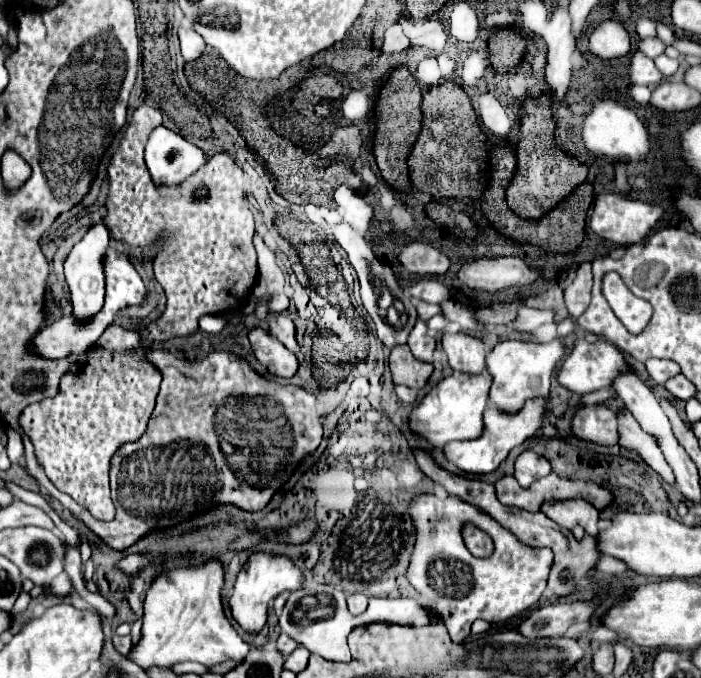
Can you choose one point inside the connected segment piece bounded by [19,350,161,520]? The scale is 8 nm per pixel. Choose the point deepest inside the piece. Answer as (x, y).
(74, 446)

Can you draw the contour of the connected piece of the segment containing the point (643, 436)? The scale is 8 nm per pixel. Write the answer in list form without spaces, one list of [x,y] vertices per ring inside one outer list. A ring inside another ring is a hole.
[[[623,408],[619,414],[619,444],[633,450],[635,454],[639,454],[651,468],[657,470],[657,474],[667,482],[667,484],[675,484],[673,478],[673,470],[669,468],[669,464],[665,462],[657,442],[653,436],[649,436],[639,424],[637,420],[629,414],[627,408]]]

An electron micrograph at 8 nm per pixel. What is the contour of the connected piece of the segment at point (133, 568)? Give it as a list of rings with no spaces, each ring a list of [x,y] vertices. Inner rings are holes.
[[[133,554],[133,556],[123,558],[123,560],[119,562],[119,568],[121,568],[125,574],[133,574],[133,572],[139,572],[141,568],[145,568],[145,564],[147,564],[147,560],[145,560],[143,556]]]

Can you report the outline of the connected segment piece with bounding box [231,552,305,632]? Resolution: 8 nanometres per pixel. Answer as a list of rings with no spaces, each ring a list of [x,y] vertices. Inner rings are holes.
[[[269,552],[251,554],[247,558],[247,562],[243,564],[239,576],[237,576],[235,590],[233,590],[233,596],[231,596],[233,618],[247,632],[259,632],[265,626],[265,620],[267,620],[267,604],[269,604],[269,600],[273,600],[283,590],[299,590],[299,588],[303,588],[303,582],[305,582],[303,572],[299,570],[299,566],[289,556],[285,556],[285,554],[269,554]]]

